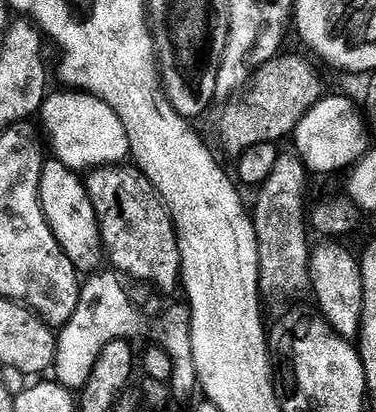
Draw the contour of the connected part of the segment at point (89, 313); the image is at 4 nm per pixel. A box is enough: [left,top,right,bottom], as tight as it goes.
[54,273,144,392]

